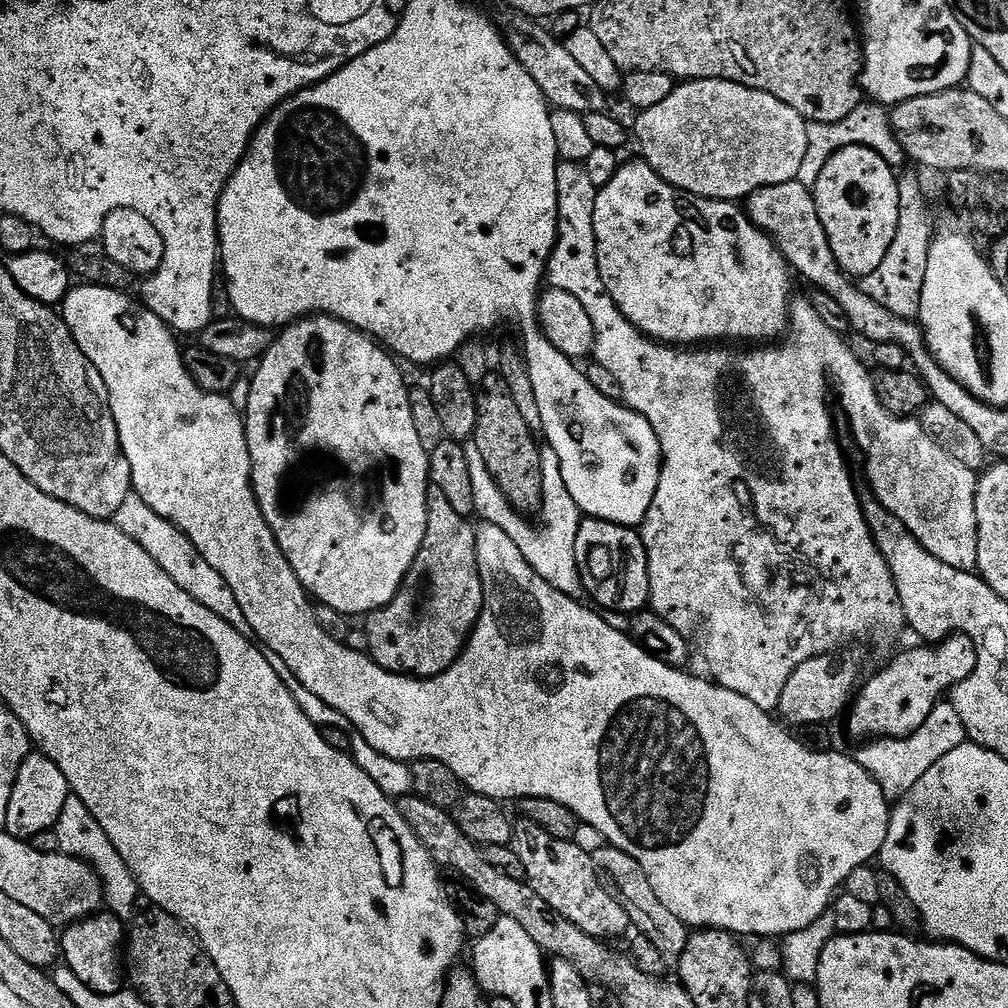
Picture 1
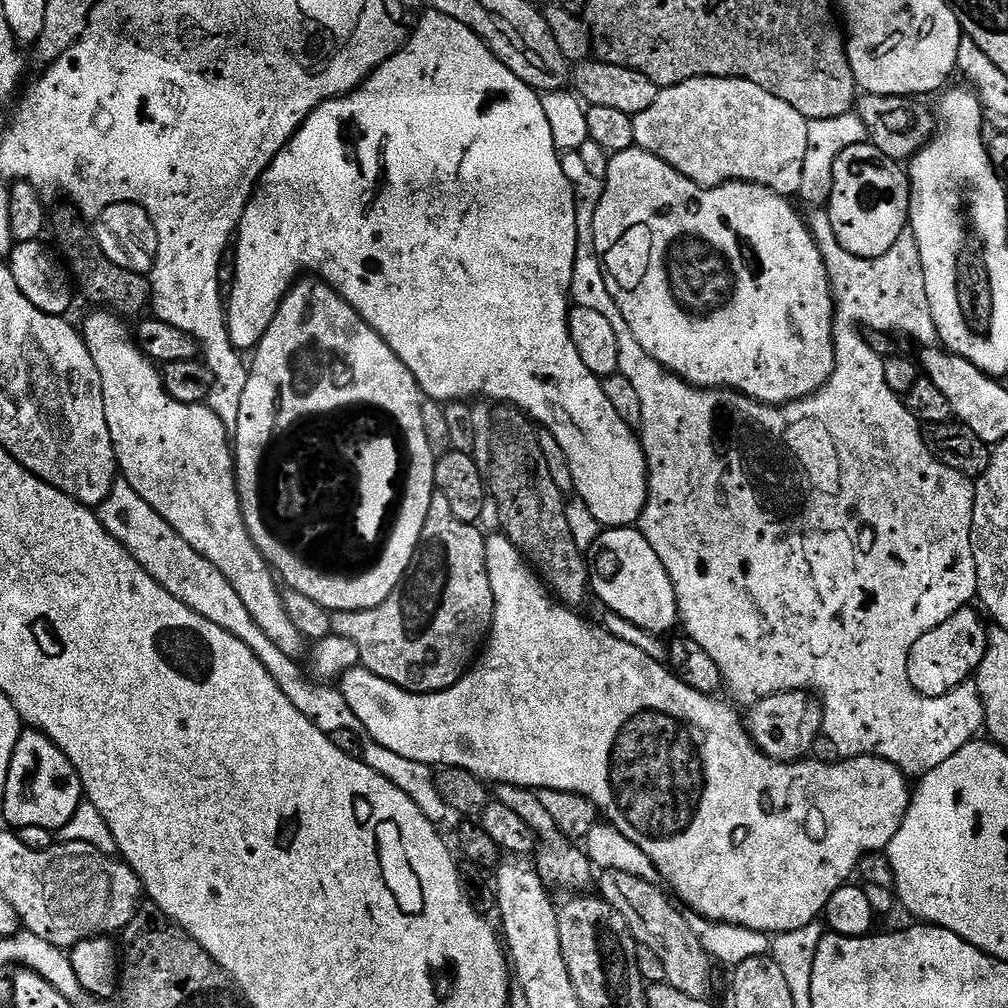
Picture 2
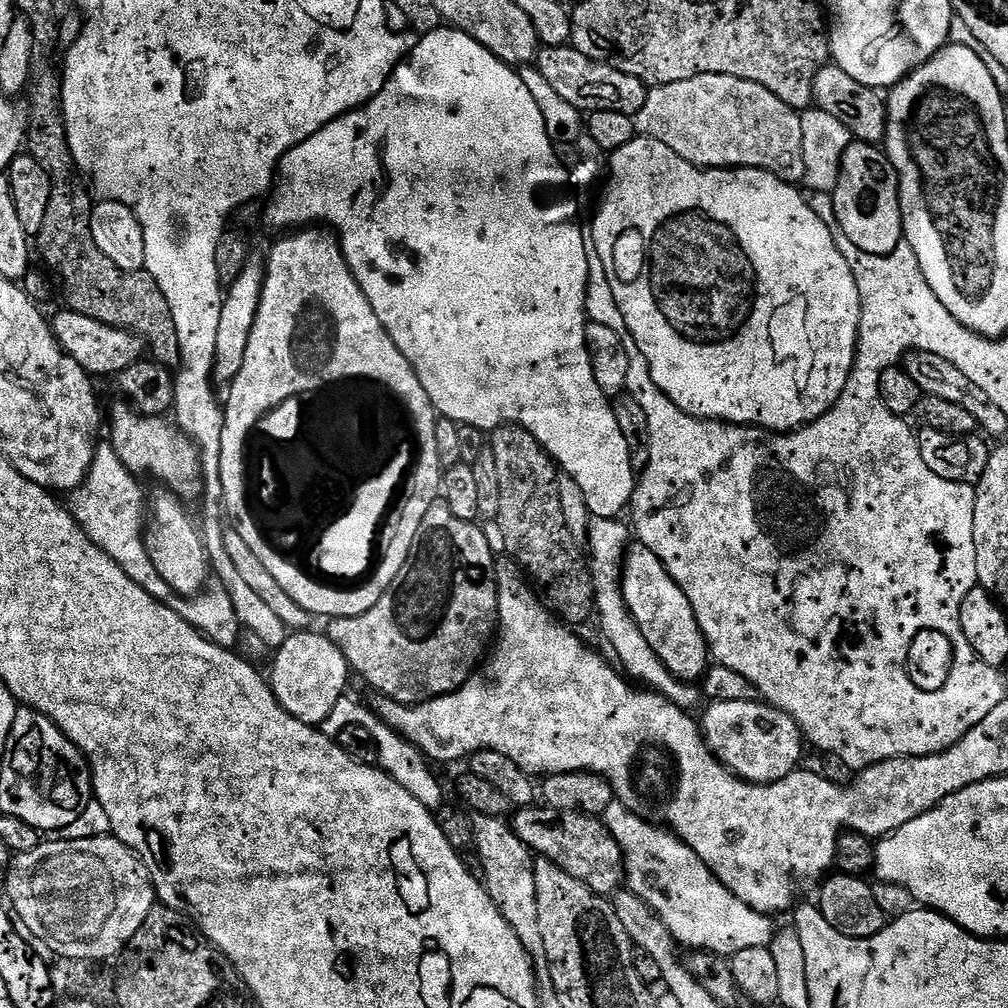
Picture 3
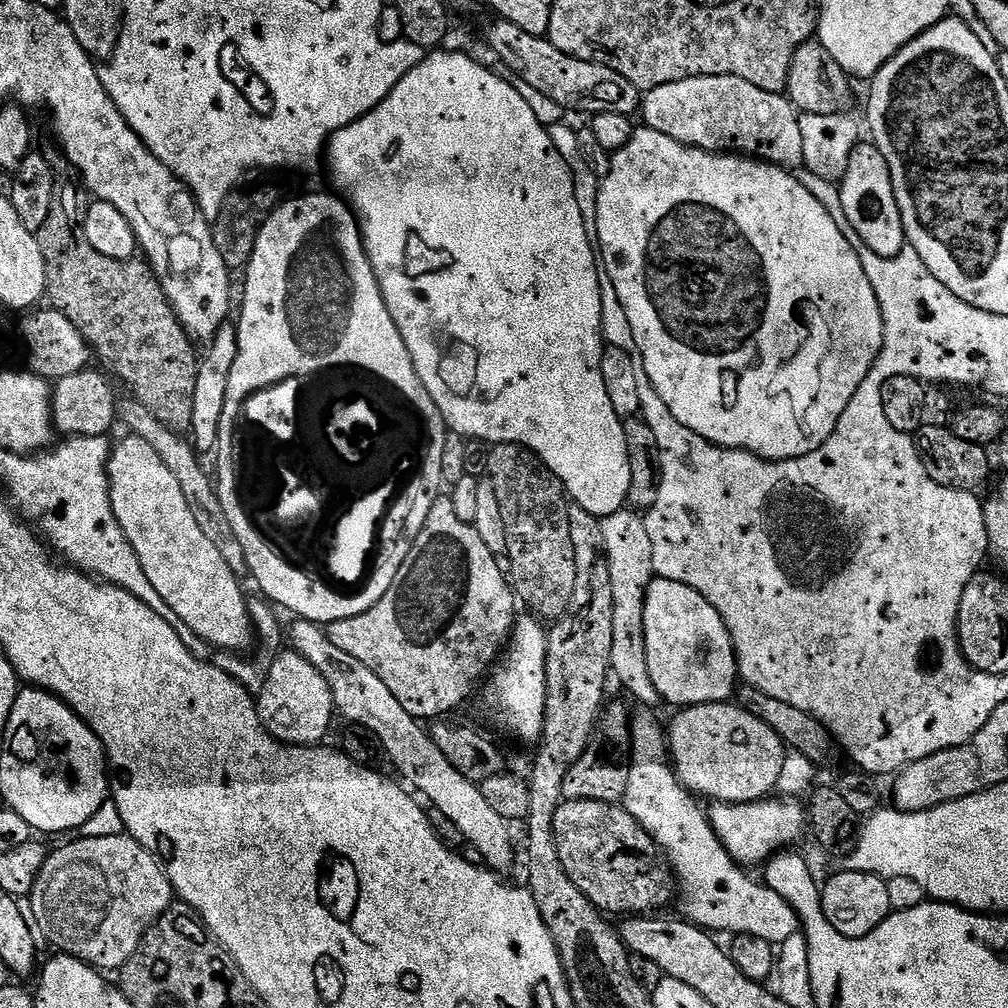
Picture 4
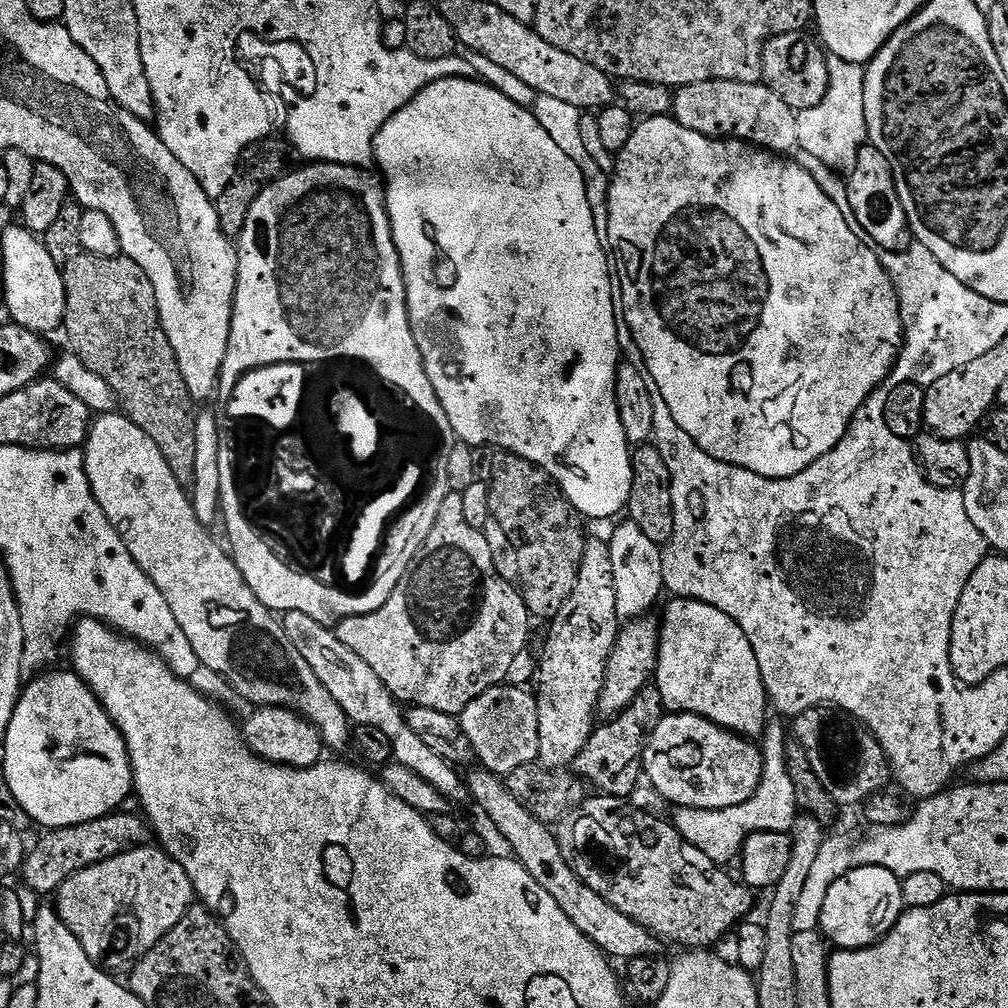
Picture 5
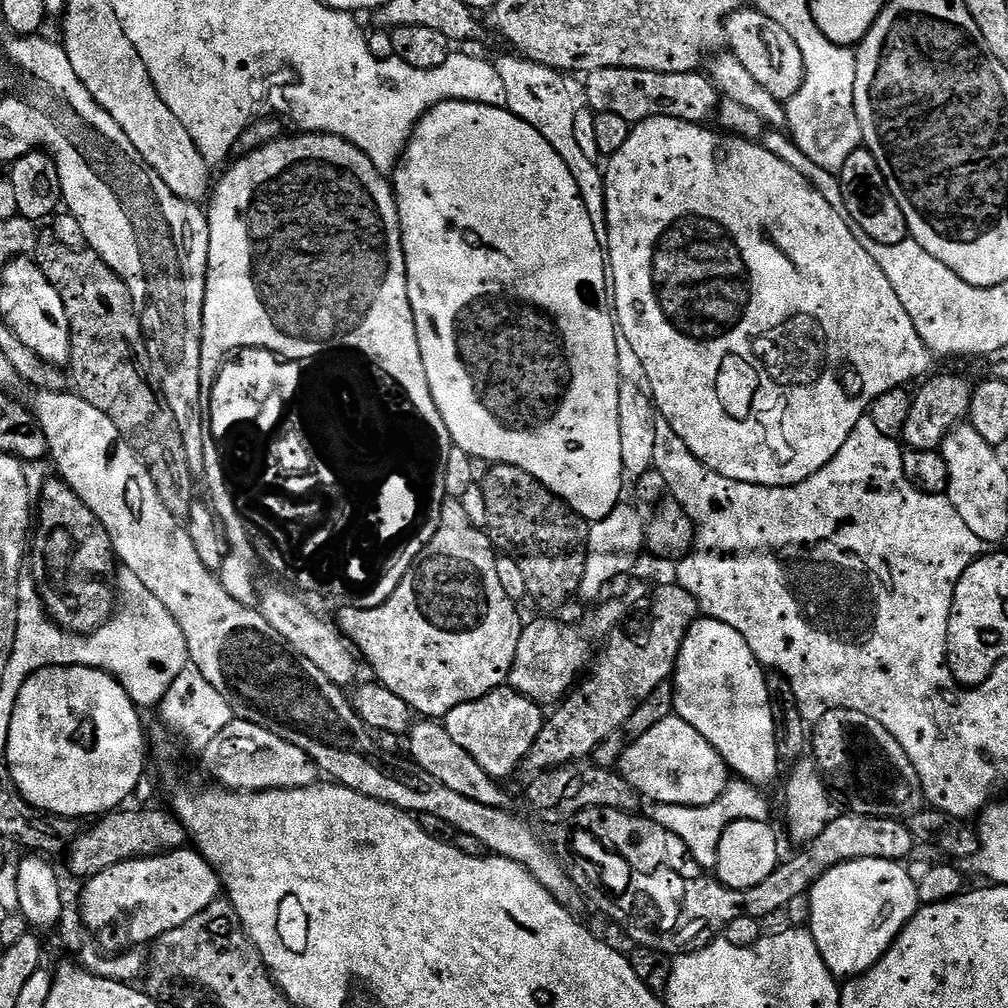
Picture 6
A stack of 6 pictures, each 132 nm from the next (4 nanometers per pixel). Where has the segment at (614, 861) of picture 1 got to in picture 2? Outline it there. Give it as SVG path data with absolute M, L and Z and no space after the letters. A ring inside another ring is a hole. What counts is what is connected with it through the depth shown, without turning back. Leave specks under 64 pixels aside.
M603 869L599 873L598 884L599 880L599 895L614 910L618 910L622 918L626 918L626 926L632 931L637 945L650 946L650 950L658 954L662 967L666 969L668 985L674 990L682 990L682 994L690 994L699 1000L705 999L709 995L708 955L698 942L698 934L694 934L691 919L687 915L683 916L685 913L673 903L669 893L659 883L634 878L634 874L622 874L622 870Z

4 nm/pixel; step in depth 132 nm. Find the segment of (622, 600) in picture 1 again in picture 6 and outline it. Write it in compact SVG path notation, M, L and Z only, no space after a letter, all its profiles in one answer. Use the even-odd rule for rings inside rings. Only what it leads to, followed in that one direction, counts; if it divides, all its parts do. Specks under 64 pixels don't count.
M707 618L692 623L678 654L672 707L675 715L690 722L706 742L714 745L741 781L765 786L779 774L782 761L776 745L766 669L734 626Z

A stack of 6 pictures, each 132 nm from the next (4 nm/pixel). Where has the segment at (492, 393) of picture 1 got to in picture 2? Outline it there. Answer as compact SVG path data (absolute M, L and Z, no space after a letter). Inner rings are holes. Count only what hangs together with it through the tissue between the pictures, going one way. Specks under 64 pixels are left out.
M501 403L492 408L490 426L490 466L486 469L490 500L496 503L499 531L532 565L551 595L565 606L580 606L590 596L590 564L574 542L566 500L554 484L549 467L542 458L533 421L519 408Z

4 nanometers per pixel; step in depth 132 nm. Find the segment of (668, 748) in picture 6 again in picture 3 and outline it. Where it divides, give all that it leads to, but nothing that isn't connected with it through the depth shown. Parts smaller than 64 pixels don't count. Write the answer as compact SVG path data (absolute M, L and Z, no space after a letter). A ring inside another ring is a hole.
M760 700L712 702L703 712L704 741L741 780L748 780L751 784L773 784L801 767L800 755L806 749L806 741L790 714Z

